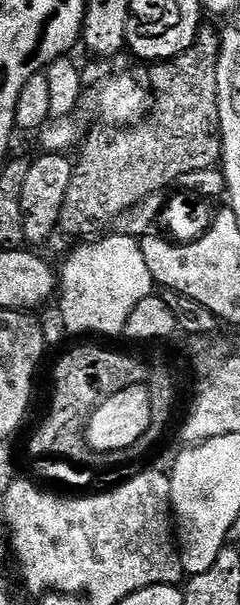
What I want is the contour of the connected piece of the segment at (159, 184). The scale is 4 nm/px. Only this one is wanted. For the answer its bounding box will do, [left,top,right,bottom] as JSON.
[60,27,222,233]

